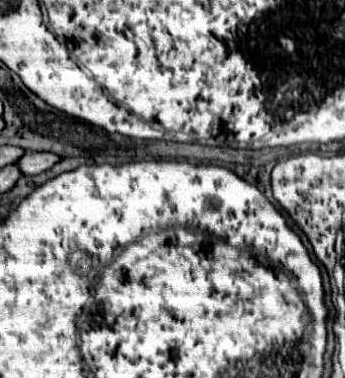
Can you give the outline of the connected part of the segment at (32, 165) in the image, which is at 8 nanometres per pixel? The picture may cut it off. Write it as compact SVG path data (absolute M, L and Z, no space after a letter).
M24 153L18 161L16 161L16 167L24 173L24 175L38 175L46 169L50 169L60 157L56 157L54 153Z

